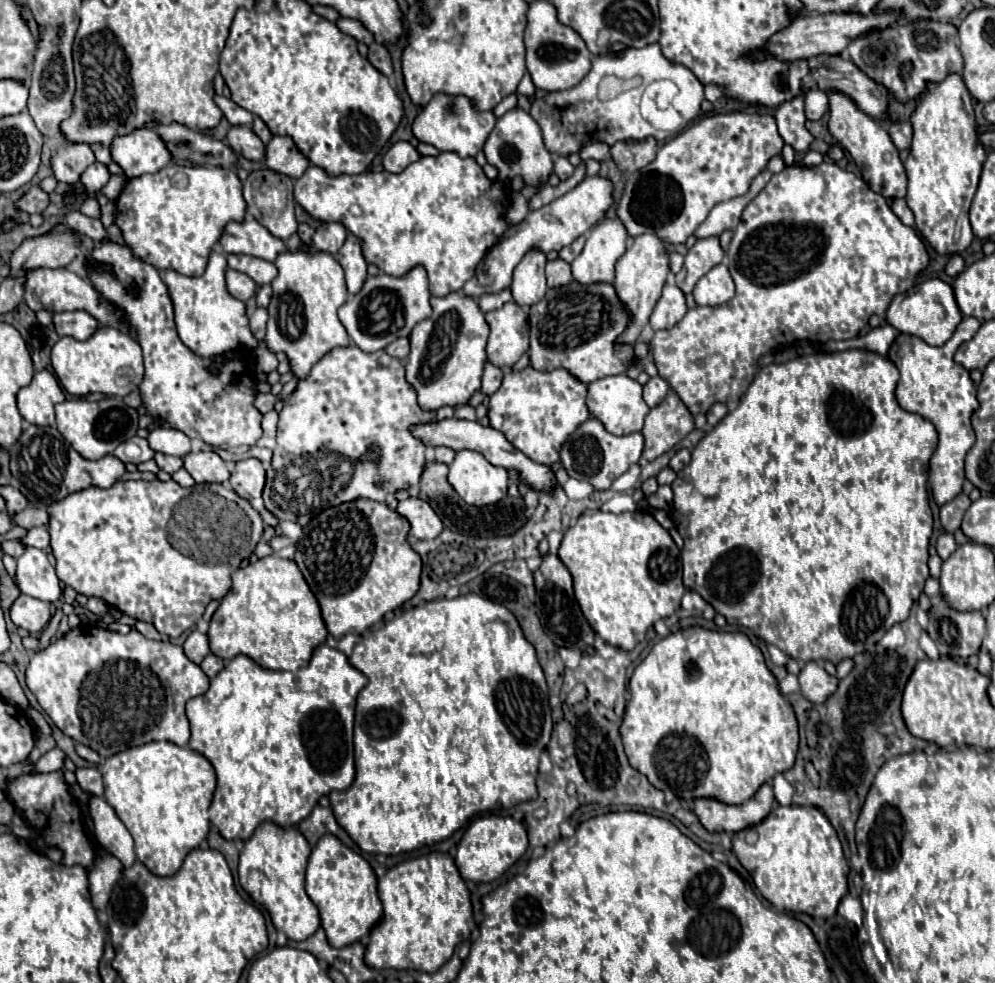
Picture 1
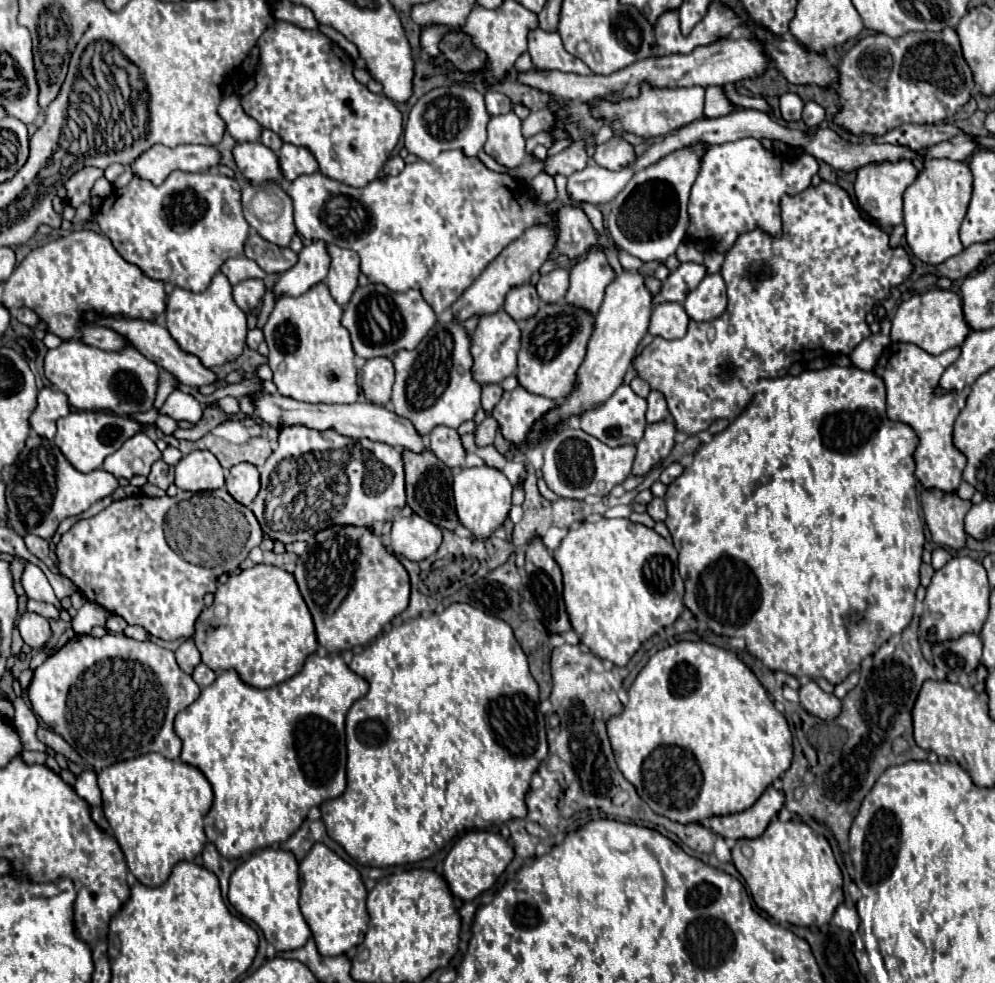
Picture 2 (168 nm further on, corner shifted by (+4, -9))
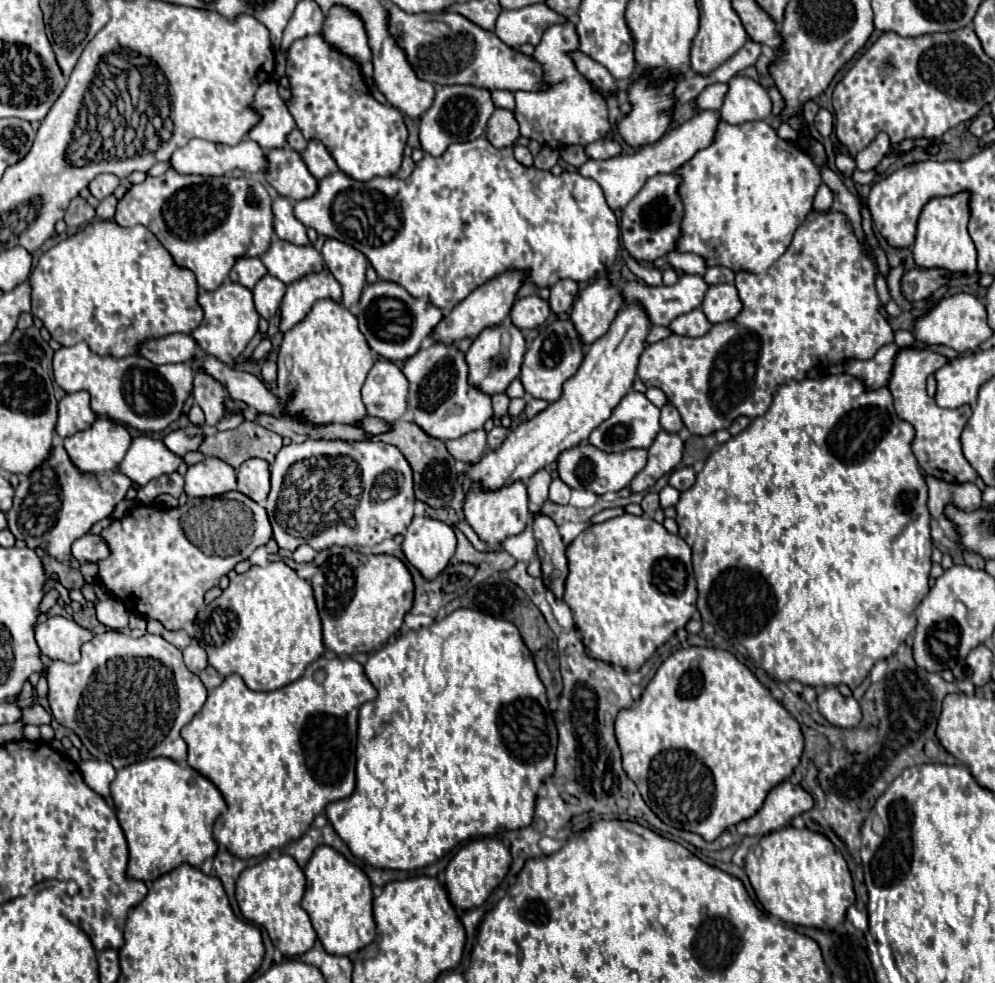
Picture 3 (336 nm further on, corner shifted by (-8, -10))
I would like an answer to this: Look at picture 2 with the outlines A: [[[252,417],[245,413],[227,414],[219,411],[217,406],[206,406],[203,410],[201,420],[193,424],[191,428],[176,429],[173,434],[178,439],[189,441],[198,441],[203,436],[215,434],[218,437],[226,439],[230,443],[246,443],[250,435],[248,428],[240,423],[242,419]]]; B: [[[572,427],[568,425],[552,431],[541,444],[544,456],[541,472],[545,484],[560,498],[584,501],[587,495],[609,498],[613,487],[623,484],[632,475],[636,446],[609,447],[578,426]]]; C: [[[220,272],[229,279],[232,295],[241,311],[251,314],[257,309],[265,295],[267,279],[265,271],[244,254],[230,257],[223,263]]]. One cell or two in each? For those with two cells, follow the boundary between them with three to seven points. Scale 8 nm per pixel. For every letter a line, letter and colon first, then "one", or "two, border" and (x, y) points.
A: two, border (238, 422), (230, 420), (222, 422), (210, 433)
B: one
C: two, border (266, 280), (258, 277), (247, 278), (232, 286)

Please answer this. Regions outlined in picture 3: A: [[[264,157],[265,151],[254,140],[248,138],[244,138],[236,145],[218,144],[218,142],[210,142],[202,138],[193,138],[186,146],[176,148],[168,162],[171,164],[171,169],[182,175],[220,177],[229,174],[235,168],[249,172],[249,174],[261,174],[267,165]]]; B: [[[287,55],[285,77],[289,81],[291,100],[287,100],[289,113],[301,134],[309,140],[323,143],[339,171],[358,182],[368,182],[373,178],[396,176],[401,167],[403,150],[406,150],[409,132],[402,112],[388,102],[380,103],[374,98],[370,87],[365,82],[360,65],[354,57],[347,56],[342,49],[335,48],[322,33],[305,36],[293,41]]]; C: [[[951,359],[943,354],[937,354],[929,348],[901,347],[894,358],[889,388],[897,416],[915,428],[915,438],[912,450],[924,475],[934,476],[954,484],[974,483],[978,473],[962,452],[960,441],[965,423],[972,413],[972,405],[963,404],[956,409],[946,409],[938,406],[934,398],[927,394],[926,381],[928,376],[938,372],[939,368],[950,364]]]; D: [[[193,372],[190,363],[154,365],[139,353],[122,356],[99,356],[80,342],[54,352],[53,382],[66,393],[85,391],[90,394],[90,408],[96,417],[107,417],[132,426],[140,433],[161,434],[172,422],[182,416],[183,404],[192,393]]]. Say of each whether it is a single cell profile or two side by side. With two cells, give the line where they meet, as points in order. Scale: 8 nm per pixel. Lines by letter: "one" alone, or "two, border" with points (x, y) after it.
A: one
B: one
C: one
D: one

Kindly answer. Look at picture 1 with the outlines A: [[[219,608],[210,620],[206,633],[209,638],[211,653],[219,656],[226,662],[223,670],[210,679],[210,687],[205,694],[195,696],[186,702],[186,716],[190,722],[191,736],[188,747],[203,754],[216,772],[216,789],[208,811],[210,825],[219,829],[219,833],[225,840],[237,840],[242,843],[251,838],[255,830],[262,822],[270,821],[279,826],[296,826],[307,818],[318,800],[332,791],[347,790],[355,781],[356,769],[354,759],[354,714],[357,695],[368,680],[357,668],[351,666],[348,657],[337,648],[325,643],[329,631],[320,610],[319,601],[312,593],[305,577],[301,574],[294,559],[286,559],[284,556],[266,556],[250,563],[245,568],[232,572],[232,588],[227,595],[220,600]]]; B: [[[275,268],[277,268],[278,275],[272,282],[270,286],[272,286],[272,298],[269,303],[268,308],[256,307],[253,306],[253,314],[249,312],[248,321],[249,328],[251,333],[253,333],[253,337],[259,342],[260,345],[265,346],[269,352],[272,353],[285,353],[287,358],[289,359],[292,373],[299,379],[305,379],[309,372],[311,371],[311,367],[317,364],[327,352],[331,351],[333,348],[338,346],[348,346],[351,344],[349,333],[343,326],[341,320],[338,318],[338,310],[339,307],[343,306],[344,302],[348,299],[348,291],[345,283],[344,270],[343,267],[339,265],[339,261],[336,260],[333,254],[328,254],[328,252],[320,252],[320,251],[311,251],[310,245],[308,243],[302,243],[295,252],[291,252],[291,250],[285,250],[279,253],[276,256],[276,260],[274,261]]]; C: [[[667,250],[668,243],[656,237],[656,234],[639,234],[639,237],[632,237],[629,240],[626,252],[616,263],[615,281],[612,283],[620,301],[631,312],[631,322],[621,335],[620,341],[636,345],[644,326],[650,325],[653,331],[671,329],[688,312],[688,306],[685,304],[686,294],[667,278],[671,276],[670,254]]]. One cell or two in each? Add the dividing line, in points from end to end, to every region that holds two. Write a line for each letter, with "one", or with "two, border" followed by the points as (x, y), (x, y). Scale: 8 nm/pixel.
A: two, border (324, 643), (311, 653), (304, 666), (294, 671), (264, 667), (244, 654), (226, 662)
B: two, border (266, 308), (268, 317), (265, 324), (265, 332), (259, 342)
C: two, border (669, 281), (662, 287), (660, 296), (652, 307), (647, 321), (648, 324)

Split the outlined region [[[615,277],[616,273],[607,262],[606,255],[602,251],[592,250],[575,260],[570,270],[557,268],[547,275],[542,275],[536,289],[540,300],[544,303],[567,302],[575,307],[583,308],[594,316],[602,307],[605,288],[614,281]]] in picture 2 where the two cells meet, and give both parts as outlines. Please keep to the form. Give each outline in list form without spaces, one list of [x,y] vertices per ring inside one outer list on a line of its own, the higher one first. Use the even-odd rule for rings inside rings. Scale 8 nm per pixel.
[[[592,250],[575,260],[570,267],[570,281],[564,302],[596,315],[602,307],[605,288],[616,273],[602,251]]]
[[[557,268],[542,275],[536,285],[539,298],[544,303],[564,302],[565,294],[569,287],[570,270]]]

